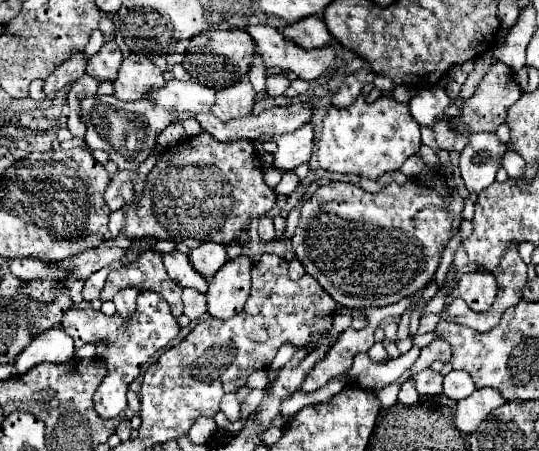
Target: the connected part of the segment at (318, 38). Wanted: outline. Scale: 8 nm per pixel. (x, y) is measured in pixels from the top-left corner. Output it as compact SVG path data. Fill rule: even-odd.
M308 16L292 26L286 26L282 34L306 50L322 48L332 42L332 36L320 16Z

